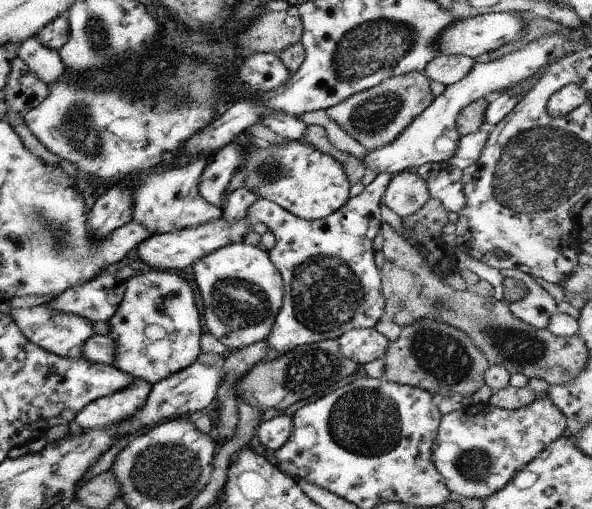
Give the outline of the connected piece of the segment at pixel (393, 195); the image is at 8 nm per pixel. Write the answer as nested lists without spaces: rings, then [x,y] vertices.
[[[401,171],[387,183],[381,203],[403,218],[413,215],[427,199],[430,196],[425,181],[421,181],[414,171]]]

